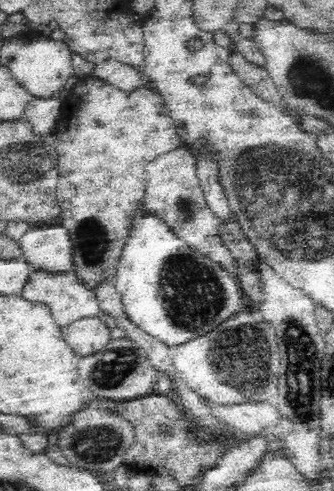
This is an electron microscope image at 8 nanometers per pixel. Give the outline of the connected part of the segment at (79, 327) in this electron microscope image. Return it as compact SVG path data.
M102 316L78 319L62 328L62 336L70 349L81 357L92 355L111 339L110 328Z

